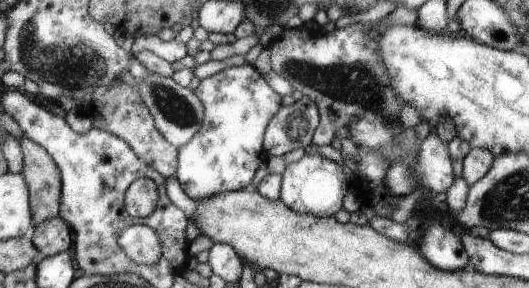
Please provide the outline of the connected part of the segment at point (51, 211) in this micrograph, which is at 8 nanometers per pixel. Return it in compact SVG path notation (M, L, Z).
M20 138L23 152L23 169L21 173L29 185L30 202L33 209L34 224L58 217L61 206L61 171L52 155L38 143L30 139Z

